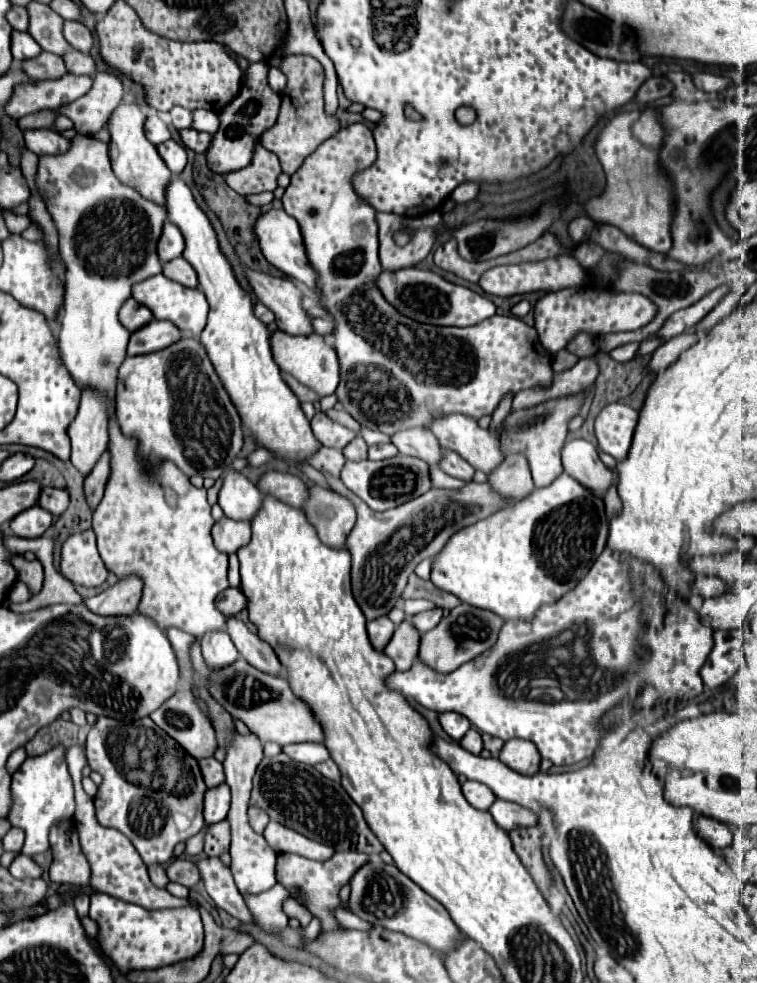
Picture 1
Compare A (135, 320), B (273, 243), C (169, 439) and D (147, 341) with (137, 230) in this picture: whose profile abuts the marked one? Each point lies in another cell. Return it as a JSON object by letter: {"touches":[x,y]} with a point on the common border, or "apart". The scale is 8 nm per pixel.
{"A":{"touches":[118,316]},"B":"apart","C":{"touches":[116,377]},"D":{"touches":[127,344]}}

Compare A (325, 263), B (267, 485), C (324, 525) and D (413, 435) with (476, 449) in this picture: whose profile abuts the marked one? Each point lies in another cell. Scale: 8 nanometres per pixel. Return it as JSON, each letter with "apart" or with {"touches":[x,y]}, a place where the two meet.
{"A":{"touches":[450,414]},"B":"apart","C":"apart","D":{"touches":[436,439]}}

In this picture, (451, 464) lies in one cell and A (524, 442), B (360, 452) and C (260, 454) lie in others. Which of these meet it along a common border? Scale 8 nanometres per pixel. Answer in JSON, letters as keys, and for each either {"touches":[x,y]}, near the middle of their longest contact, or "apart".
{"A":"apart","B":"apart","C":"apart"}

